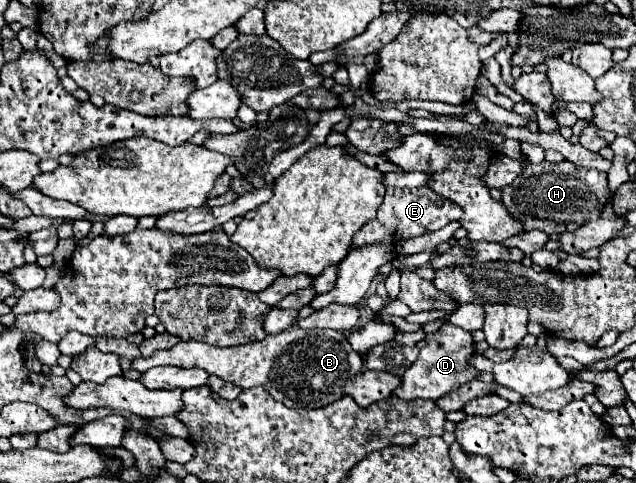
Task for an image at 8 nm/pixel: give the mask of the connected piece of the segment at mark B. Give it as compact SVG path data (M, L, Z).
M301 327L287 329L279 335L267 335L259 343L247 343L239 347L211 347L199 341L179 341L171 349L153 353L151 357L139 357L133 363L137 371L149 371L157 365L175 367L201 367L211 375L235 383L241 389L263 387L273 399L285 407L325 407L343 397L343 383L363 369L363 357L347 343L345 333L339 331L305 331Z

